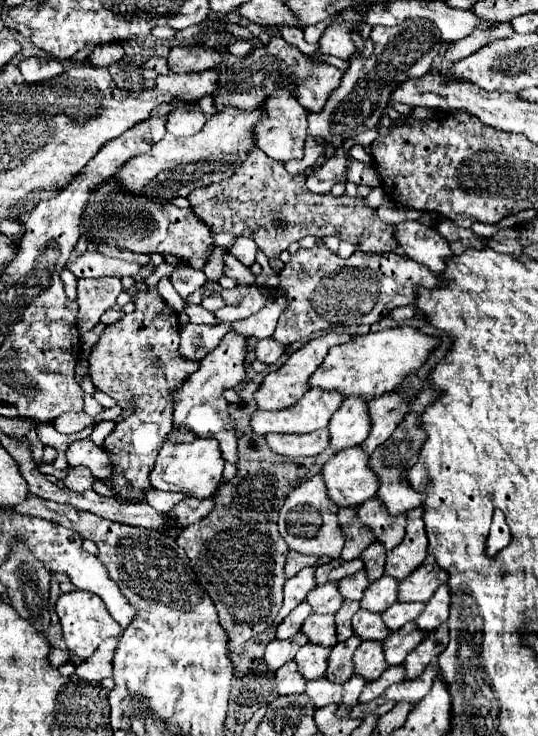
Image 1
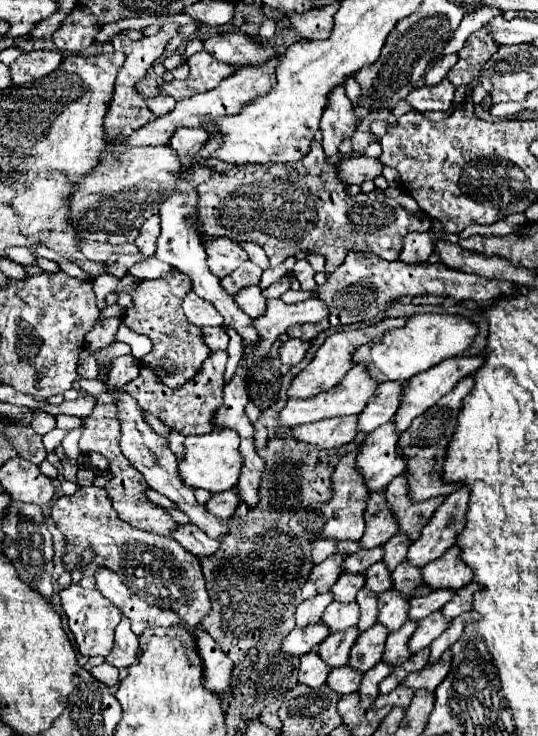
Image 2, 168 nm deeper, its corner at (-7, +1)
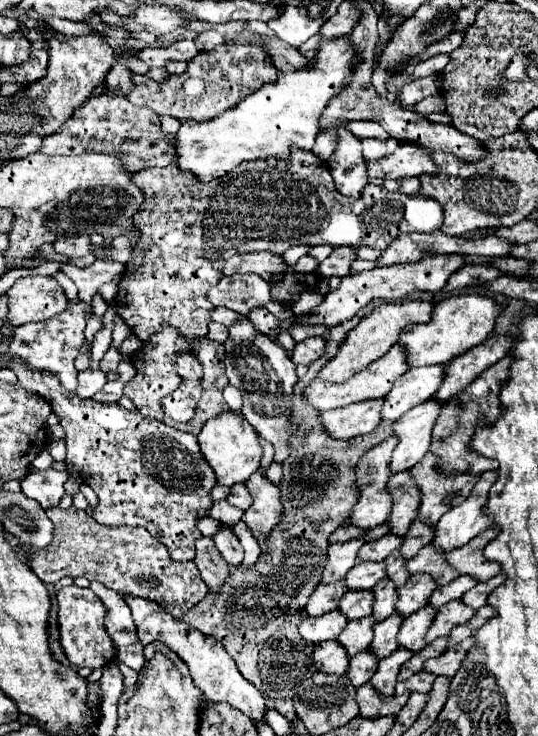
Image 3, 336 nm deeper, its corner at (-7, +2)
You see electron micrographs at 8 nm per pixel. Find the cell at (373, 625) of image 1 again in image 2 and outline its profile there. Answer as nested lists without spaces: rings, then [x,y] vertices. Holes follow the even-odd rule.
[[[395,590],[383,592],[379,596],[377,622],[387,626],[389,632],[399,630],[407,620],[407,606],[409,606],[409,600],[403,594],[397,594]]]

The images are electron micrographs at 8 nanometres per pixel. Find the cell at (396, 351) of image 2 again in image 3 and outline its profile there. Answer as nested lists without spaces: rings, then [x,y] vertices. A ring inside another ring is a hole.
[[[469,293],[469,295],[453,295],[449,299],[443,299],[435,305],[433,319],[423,325],[409,325],[401,331],[401,343],[405,345],[409,365],[439,365],[449,363],[451,359],[463,355],[471,347],[485,341],[495,327],[497,315],[503,311],[499,303],[495,303],[491,297]]]

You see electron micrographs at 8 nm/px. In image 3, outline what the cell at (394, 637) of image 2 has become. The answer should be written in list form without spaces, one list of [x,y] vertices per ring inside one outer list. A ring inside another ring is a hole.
[[[431,605],[419,609],[417,613],[413,613],[411,617],[407,617],[399,629],[399,643],[407,649],[411,649],[413,653],[421,651],[427,641],[425,641],[425,633],[431,627],[431,621],[435,619],[435,609],[431,609]]]

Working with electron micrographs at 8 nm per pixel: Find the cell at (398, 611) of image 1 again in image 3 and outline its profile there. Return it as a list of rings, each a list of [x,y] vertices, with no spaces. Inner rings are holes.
[[[461,575],[457,577],[451,585],[445,585],[445,587],[439,587],[433,595],[431,595],[431,605],[435,609],[439,609],[441,605],[453,601],[453,599],[459,599],[463,597],[463,593],[467,593],[471,587],[475,587],[479,581],[475,581],[475,577],[467,577],[467,575]]]

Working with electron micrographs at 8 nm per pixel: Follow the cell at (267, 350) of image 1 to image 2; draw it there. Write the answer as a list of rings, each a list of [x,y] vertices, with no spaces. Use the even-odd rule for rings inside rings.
[[[289,338],[287,342],[281,344],[281,348],[279,348],[279,358],[281,358],[283,364],[295,366],[297,362],[303,360],[307,348],[309,348],[309,342],[303,342],[303,340],[297,340],[297,338]]]

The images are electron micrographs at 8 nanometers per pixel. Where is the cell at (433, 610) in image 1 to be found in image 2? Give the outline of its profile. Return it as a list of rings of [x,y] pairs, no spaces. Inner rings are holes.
[[[475,582],[459,588],[459,590],[453,594],[451,602],[447,602],[447,604],[441,608],[441,614],[443,614],[447,620],[451,620],[451,618],[455,618],[455,616],[459,616],[459,614],[463,614],[463,612],[469,612],[469,610],[471,610],[473,592],[479,590],[479,588],[481,588],[481,586],[475,584]]]

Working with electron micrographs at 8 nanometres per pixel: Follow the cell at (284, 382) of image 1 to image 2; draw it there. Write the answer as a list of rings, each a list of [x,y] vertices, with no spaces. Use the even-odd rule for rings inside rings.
[[[387,318],[379,324],[373,324],[373,326],[365,326],[365,328],[359,328],[359,330],[343,330],[343,332],[335,332],[331,334],[321,346],[319,350],[315,352],[313,360],[293,378],[289,390],[287,390],[287,396],[289,398],[313,398],[317,396],[319,392],[325,392],[329,388],[333,388],[337,382],[343,380],[343,376],[351,370],[351,354],[363,346],[363,344],[369,344],[373,338],[377,338],[379,334],[391,330],[391,328],[399,328],[405,324],[405,318]]]

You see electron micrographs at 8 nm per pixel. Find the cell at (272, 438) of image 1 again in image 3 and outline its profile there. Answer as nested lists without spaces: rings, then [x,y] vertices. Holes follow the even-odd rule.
[[[383,399],[363,401],[347,405],[343,409],[331,409],[321,413],[321,423],[333,439],[353,439],[357,435],[367,435],[381,423]]]

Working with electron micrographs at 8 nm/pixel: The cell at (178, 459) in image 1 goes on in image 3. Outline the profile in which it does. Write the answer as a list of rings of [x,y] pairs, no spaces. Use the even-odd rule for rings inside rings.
[[[227,411],[223,415],[207,421],[203,425],[201,433],[197,435],[197,439],[199,439],[201,451],[207,459],[207,463],[213,467],[213,471],[217,475],[219,485],[231,487],[235,483],[243,483],[259,469],[259,461],[263,457],[263,447],[259,445],[257,433],[249,425],[249,421],[243,417],[243,413]]]

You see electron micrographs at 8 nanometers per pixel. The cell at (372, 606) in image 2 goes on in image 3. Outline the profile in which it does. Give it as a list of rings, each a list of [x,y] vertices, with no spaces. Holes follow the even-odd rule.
[[[391,579],[379,581],[379,585],[373,587],[375,603],[373,603],[373,617],[377,621],[387,619],[395,611],[395,589],[397,585]]]

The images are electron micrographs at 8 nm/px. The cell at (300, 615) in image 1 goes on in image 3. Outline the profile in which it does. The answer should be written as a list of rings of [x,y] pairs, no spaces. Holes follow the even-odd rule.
[[[345,581],[317,585],[315,593],[309,597],[309,603],[307,603],[309,617],[319,617],[319,615],[325,615],[325,613],[337,609],[339,607],[339,601],[341,601],[341,597],[345,593],[347,593]]]

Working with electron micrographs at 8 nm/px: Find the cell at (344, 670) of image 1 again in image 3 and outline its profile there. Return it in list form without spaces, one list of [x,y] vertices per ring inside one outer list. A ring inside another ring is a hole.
[[[393,613],[391,617],[387,617],[385,621],[381,621],[379,625],[375,625],[375,639],[371,643],[371,651],[383,659],[387,655],[391,655],[397,647],[399,647],[399,641],[397,641],[397,631],[401,627],[405,617],[399,617],[399,613]]]

